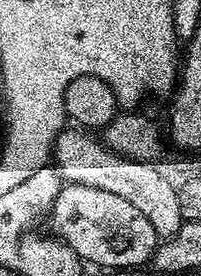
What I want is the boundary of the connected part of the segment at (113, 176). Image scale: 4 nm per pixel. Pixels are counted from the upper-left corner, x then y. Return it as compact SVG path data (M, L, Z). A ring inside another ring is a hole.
M82 128L63 129L54 142L53 165L57 166L63 183L88 184L88 188L100 188L129 200L133 206L140 208L148 216L152 228L156 228L159 239L173 237L176 224L182 222L180 200L175 179L170 179L164 171L151 161L138 161L126 158L110 150L102 140L93 138L93 133Z

